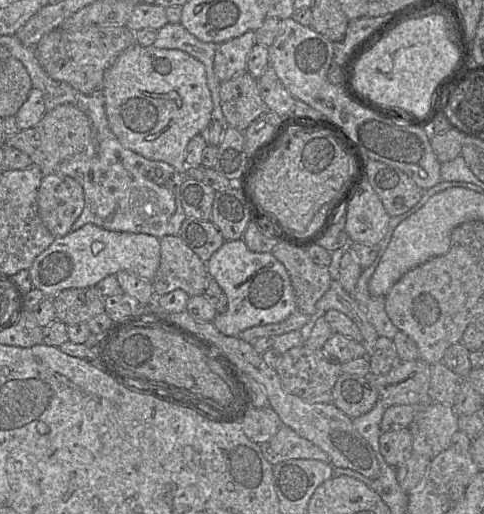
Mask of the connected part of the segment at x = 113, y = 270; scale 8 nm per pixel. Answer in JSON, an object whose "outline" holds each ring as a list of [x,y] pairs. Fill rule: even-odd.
{"outline":[[[85,224],[76,231],[57,237],[39,254],[29,268],[33,288],[53,298],[69,288],[95,287],[109,275],[129,271],[152,281],[160,264],[160,239],[148,234],[115,232],[95,224]]]}

